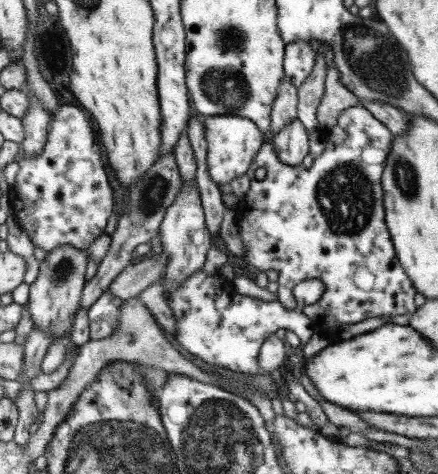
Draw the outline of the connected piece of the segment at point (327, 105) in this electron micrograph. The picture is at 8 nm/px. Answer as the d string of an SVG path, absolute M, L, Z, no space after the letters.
M334 61L327 69L325 86L326 93L318 108L318 119L321 127L331 129L344 110L361 104L361 100L341 82L341 73Z

